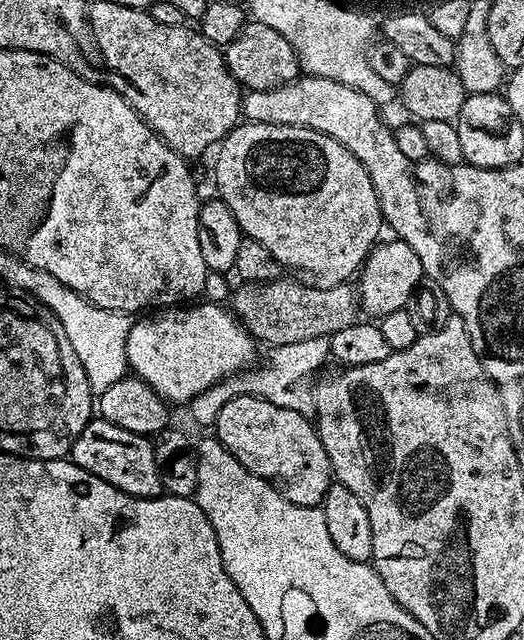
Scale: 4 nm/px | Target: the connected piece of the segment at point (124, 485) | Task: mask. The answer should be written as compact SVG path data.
M94 417L88 425L84 425L80 437L76 437L72 445L69 458L80 465L80 469L100 477L100 481L108 481L108 485L132 497L157 499L163 494L153 442L145 435L120 429L120 425L112 425L107 419Z

